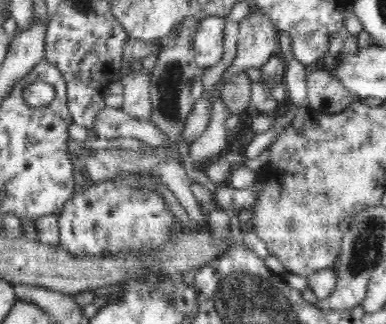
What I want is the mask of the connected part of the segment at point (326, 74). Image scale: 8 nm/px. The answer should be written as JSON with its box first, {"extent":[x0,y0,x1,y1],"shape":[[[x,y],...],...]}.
{"extent":[307,70,357,114],"shape":[[[309,70],[307,75],[308,106],[325,114],[337,114],[353,104],[357,97],[329,70]]]}

